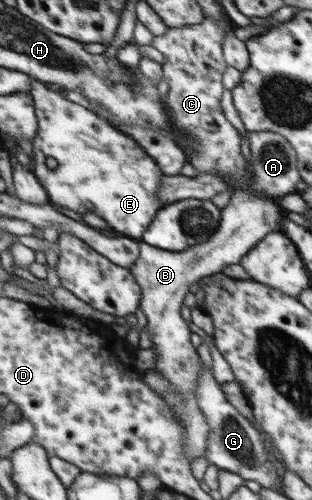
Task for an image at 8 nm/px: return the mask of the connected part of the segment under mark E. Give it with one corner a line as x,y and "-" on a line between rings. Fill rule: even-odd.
32,79
30,95
35,102
35,114
39,117
39,133
31,140
33,149
32,171
46,189
52,205
68,208
75,213
96,213
104,219
117,235
140,238
161,209
160,188
164,178
163,171
132,136
115,128
110,121
100,117
89,109
62,98
58,92
52,92
48,86

